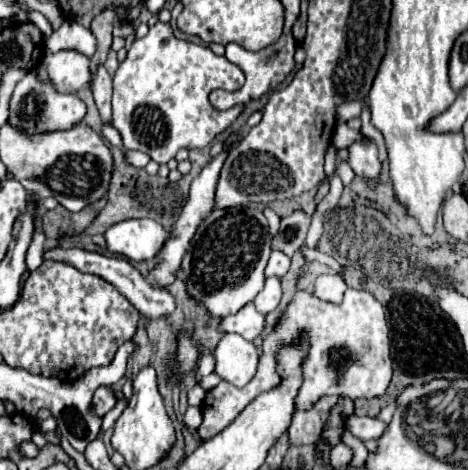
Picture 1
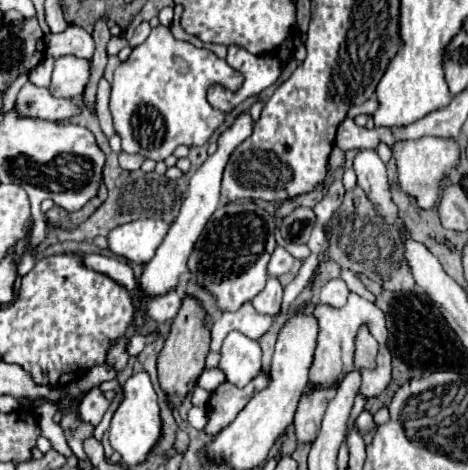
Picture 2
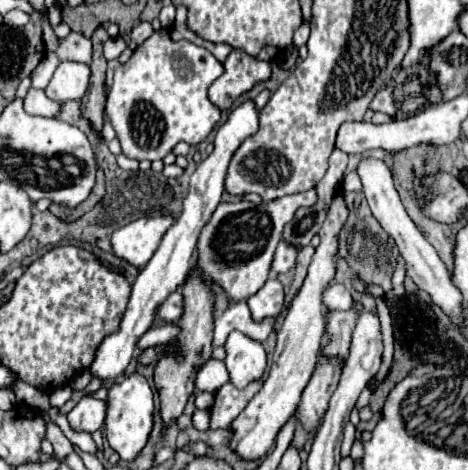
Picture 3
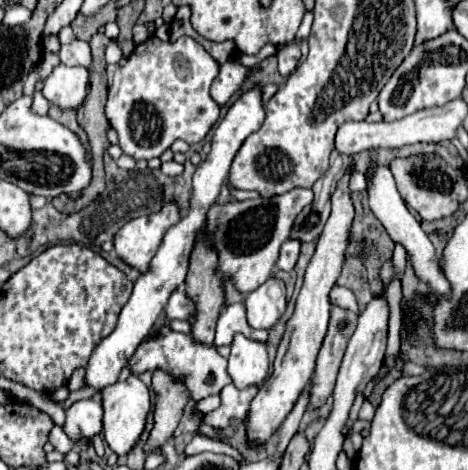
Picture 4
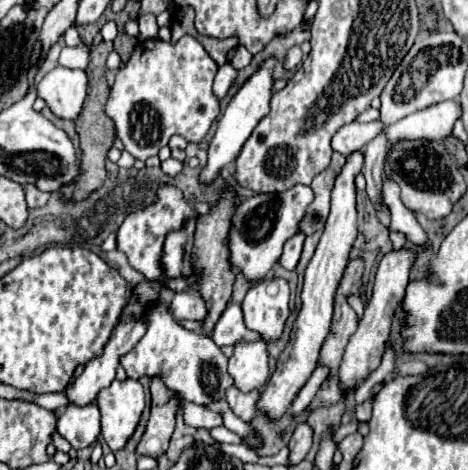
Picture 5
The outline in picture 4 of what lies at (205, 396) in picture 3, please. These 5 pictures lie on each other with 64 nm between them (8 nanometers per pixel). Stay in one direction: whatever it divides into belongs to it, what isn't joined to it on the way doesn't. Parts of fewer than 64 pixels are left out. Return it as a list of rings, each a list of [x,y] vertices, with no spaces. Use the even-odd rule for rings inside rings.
[[[209,396],[196,403],[197,409],[202,413],[209,413],[220,406],[220,396]]]

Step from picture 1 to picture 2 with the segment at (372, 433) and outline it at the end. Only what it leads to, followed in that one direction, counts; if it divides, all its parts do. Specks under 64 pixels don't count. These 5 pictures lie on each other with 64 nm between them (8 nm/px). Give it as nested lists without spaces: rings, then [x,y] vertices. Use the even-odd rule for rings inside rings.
[[[364,410],[364,412],[362,412],[358,418],[356,418],[356,428],[358,428],[358,432],[360,432],[360,434],[374,432],[374,428],[376,428],[376,422],[374,422],[372,414]]]

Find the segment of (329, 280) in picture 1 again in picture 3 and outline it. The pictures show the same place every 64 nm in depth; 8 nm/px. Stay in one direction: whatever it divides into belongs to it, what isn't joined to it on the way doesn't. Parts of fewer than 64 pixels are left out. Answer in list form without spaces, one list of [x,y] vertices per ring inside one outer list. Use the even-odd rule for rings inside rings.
[[[332,282],[322,294],[322,302],[328,310],[348,310],[352,306],[352,294],[348,286]]]

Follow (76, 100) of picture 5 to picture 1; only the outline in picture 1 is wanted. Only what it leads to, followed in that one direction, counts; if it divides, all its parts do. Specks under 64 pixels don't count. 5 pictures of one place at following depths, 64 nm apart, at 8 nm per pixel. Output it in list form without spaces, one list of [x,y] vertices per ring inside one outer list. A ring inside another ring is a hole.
[[[46,50],[42,64],[48,68],[48,76],[60,92],[78,92],[92,78],[90,58],[76,50]]]

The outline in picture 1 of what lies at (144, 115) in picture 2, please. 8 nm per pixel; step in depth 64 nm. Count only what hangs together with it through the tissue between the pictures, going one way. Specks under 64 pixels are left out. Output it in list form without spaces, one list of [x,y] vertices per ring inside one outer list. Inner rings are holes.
[[[158,22],[144,38],[136,38],[126,60],[114,74],[114,128],[120,132],[126,150],[142,150],[158,164],[166,164],[180,148],[206,148],[224,132],[244,106],[216,110],[208,94],[216,88],[238,90],[244,84],[244,72],[224,56],[216,56],[208,46],[198,46],[174,36],[170,24]]]

